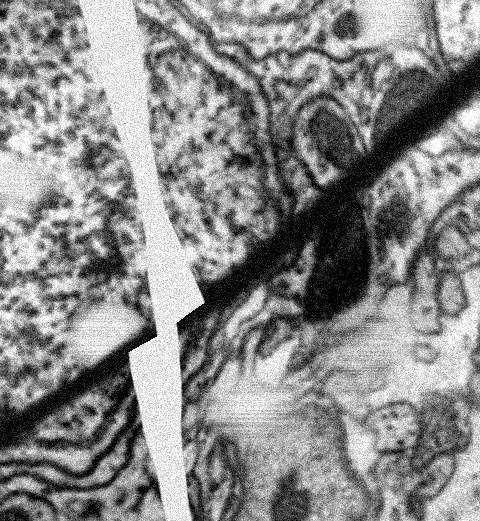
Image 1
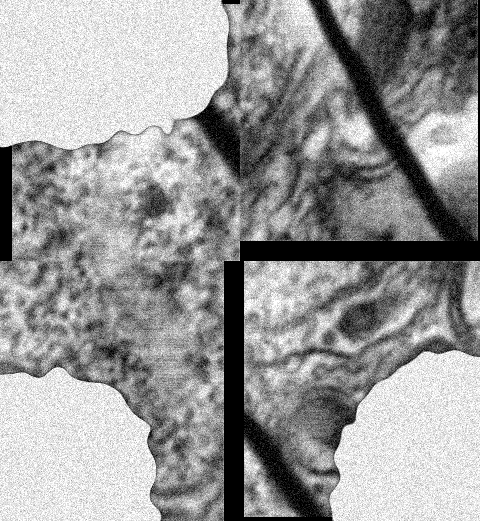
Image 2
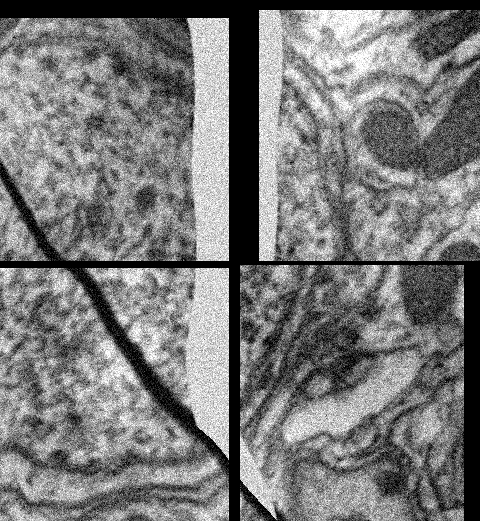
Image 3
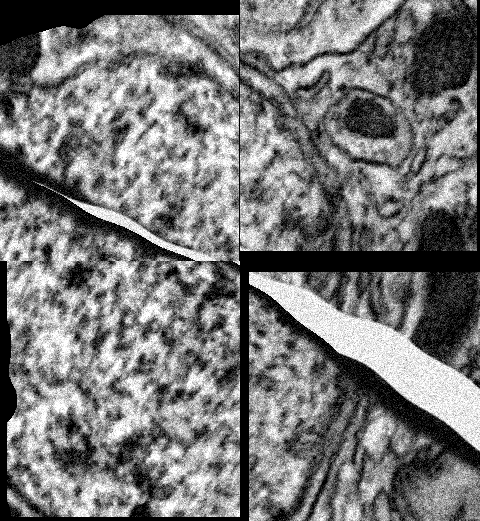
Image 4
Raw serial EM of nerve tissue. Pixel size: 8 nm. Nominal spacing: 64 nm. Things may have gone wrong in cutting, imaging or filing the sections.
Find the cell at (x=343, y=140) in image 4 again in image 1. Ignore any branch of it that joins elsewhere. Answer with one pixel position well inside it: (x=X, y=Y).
(x=329, y=143)

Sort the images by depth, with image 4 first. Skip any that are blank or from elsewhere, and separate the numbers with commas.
4, 1, 2, 3

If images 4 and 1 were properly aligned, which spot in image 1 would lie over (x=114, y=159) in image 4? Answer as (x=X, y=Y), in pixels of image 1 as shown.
(x=35, y=89)

